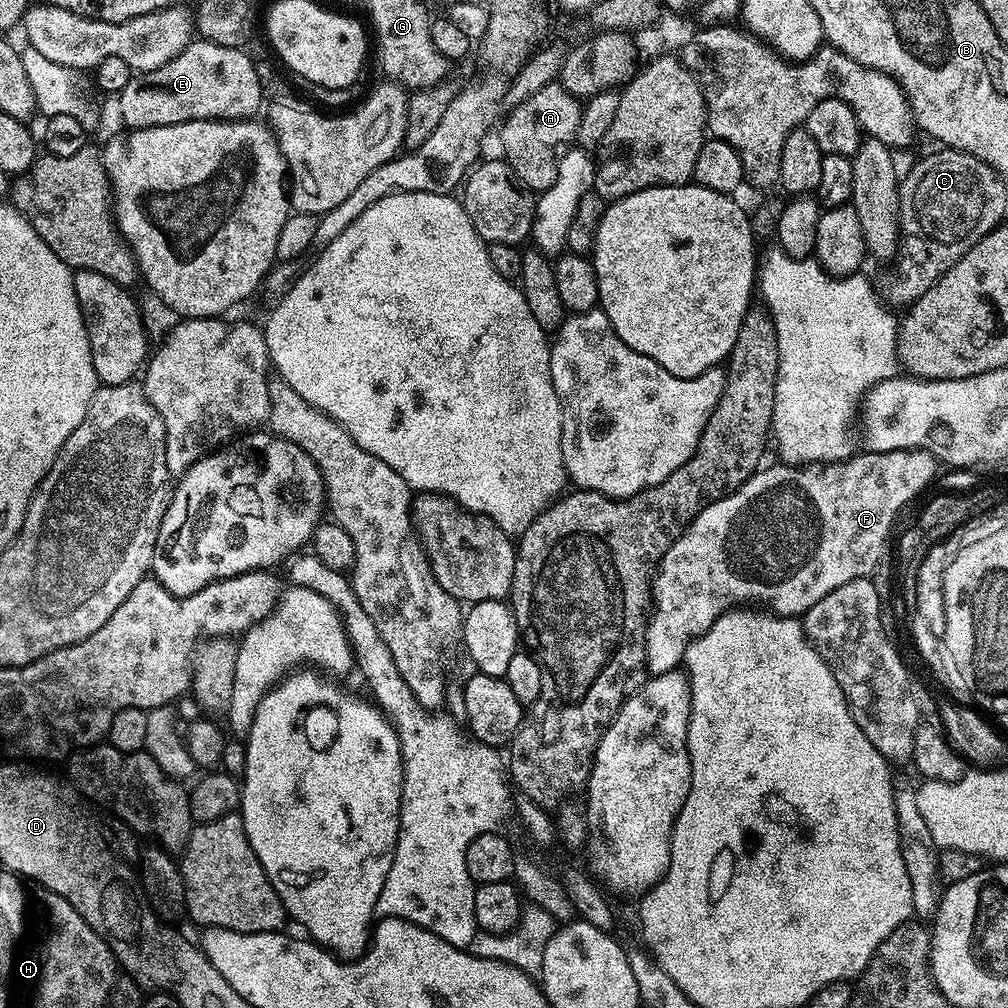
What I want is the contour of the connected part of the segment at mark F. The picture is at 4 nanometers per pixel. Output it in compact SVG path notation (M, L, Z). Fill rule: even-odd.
M903 448L889 452L861 451L859 454L849 456L843 462L808 462L800 467L788 462L780 462L777 468L761 467L736 492L724 496L721 500L716 500L713 504L704 505L700 509L700 513L692 519L692 523L672 543L670 550L666 552L658 565L652 586L655 611L651 613L648 633L644 636L644 649L648 658L647 671L659 674L679 669L689 644L699 636L704 636L710 630L710 626L714 626L714 622L718 622L720 616L725 616L737 606L763 606L769 613L781 618L800 618L810 610L810 606L814 606L814 602L822 602L822 598L826 598L826 594L838 590L838 586L846 586L846 582L871 577L872 571L879 566L880 559L883 558L884 551L888 548L888 535L892 532L896 511L906 507L935 478L936 468L938 469L936 457L930 452L922 451L921 448ZM800 496L808 503L809 510L816 515L812 528L800 528Z

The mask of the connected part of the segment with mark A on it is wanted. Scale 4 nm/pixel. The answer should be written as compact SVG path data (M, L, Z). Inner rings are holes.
M553 82L530 94L530 98L509 111L512 112L509 116L507 113L503 117L498 128L500 144L504 147L503 159L533 193L539 194L554 186L554 178L558 178L556 167L561 155L575 141L581 107L581 101L570 95L563 84Z

